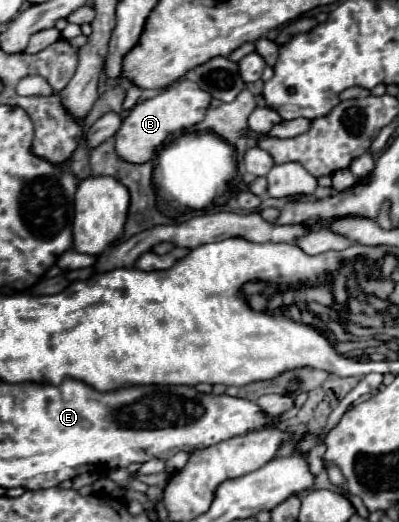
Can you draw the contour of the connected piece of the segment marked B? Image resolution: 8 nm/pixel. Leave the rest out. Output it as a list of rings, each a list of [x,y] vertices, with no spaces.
[[[179,80],[177,84],[161,90],[157,96],[137,104],[129,116],[123,120],[119,132],[115,134],[115,148],[121,160],[133,162],[133,164],[143,164],[149,162],[155,154],[155,150],[171,136],[177,132],[183,132],[195,124],[199,124],[205,116],[205,110],[211,104],[211,94],[201,90],[195,82],[191,80]]]

